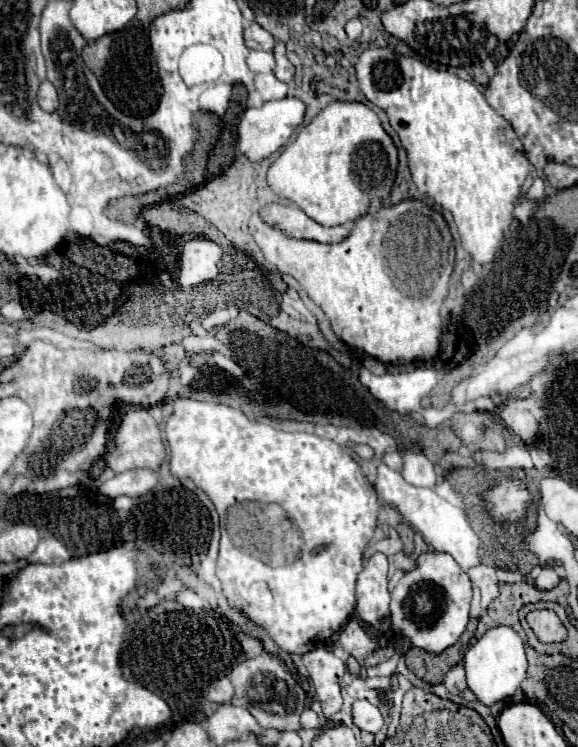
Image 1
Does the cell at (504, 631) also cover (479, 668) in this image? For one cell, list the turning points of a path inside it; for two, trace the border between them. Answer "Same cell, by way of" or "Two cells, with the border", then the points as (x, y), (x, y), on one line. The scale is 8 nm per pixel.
Same cell, by way of (491, 649)

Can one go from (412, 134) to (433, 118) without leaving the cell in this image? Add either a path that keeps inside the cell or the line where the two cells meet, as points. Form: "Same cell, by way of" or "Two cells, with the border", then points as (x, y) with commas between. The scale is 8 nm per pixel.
Same cell, by way of (422, 118), (427, 108)

